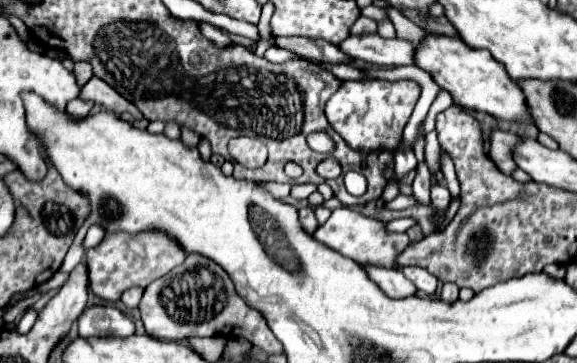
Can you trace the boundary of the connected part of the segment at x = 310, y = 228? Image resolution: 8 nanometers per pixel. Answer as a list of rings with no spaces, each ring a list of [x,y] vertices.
[[[301,208],[299,210],[299,222],[301,222],[301,226],[305,228],[307,234],[313,234],[315,228],[317,228],[317,218],[315,218],[311,208]]]

